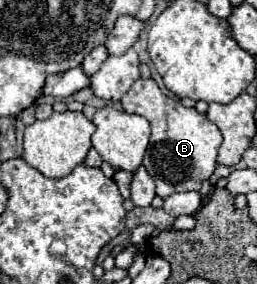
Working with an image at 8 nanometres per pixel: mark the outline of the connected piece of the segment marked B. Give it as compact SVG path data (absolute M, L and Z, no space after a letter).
M139 78L121 98L121 106L129 114L139 114L147 118L151 124L151 140L143 158L143 166L155 180L157 194L161 198L167 198L173 192L199 190L201 182L207 180L217 166L215 158L221 146L219 128L195 108L185 108L175 98L165 96L153 78Z

